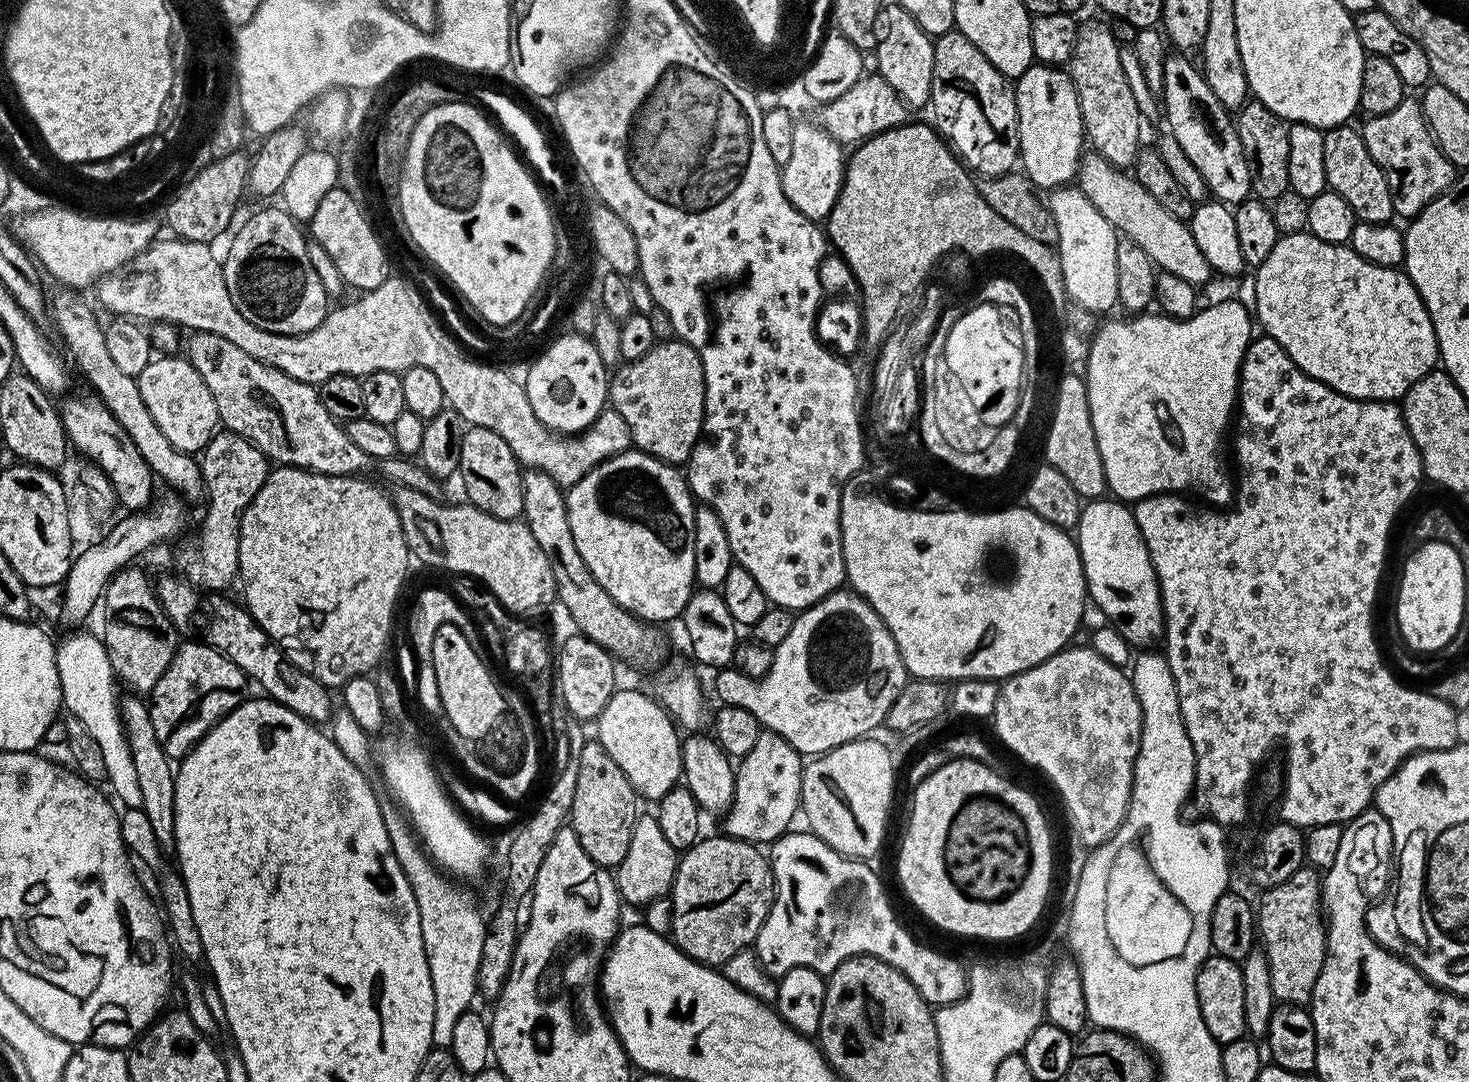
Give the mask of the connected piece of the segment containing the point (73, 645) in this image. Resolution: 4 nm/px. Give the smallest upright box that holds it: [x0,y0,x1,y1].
[56,630,142,808]

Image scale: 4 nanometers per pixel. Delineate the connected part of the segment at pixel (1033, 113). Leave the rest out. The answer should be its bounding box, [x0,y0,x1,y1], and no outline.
[1014,62,1086,190]

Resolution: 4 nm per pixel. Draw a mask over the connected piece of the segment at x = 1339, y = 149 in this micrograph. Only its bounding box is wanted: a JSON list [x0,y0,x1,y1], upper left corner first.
[1324,123,1394,224]

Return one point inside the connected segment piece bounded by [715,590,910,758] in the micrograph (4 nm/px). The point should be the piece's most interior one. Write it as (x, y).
(834, 677)

